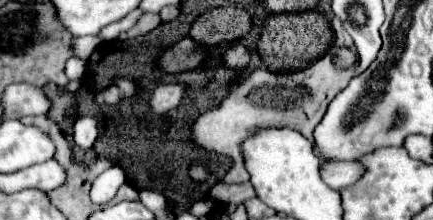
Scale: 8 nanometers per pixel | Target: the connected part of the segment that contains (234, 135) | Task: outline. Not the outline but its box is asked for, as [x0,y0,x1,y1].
[191,19,357,183]

